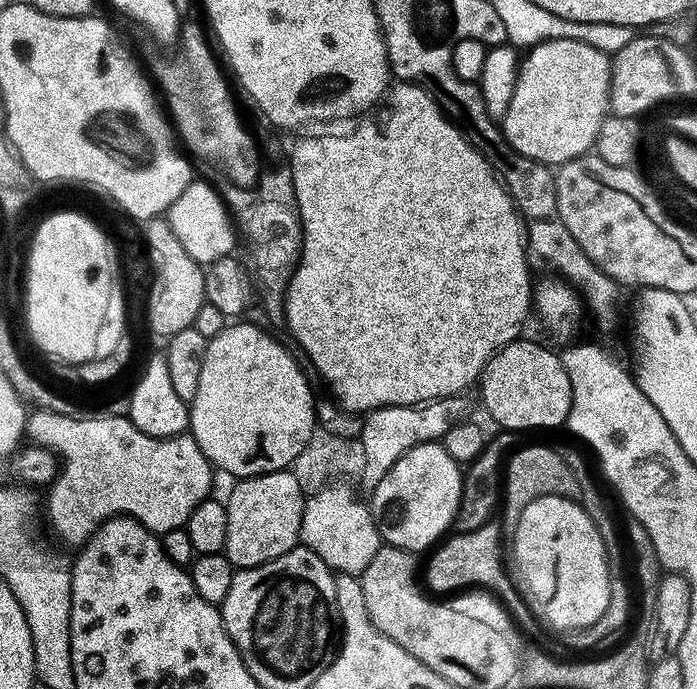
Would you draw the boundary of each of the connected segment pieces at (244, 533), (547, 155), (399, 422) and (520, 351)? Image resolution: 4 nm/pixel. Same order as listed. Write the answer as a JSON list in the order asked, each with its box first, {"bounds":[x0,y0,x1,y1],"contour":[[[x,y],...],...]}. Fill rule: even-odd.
[{"bounds":[224,470,306,569],"contour":[[[290,470],[249,476],[237,482],[226,505],[228,525],[224,552],[229,562],[237,569],[253,568],[297,547],[305,499],[306,491]]]},{"bounds":[502,40,612,166],"contour":[[[547,40],[546,42],[537,44],[527,55],[523,57],[520,65],[520,73],[518,74],[518,82],[514,88],[514,98],[510,102],[510,110],[508,111],[508,115],[503,117],[502,120],[503,134],[508,139],[509,144],[512,145],[513,153],[549,166],[559,166],[565,164],[568,160],[585,155],[595,145],[598,130],[602,126],[604,117],[609,115],[610,112],[608,91],[610,90],[610,82],[612,81],[612,66],[609,53],[594,50],[594,46],[586,46],[577,40]]]},{"bounds":[358,400,470,494],"contour":[[[430,400],[427,404],[407,404],[406,406],[386,406],[385,408],[373,408],[363,417],[364,425],[360,428],[358,439],[361,442],[361,458],[363,464],[360,472],[359,491],[371,494],[382,482],[382,478],[410,450],[417,448],[419,444],[431,444],[443,441],[444,436],[456,424],[465,423],[470,408],[460,402],[445,402],[442,400]]]},{"bounds":[478,339,572,429],"contour":[[[509,339],[505,348],[500,348],[484,367],[484,374],[478,381],[478,389],[482,399],[482,407],[500,423],[501,429],[516,428],[556,428],[565,423],[572,405],[570,390],[570,374],[566,370],[561,353],[551,352],[544,344],[535,344],[532,340]]]}]

